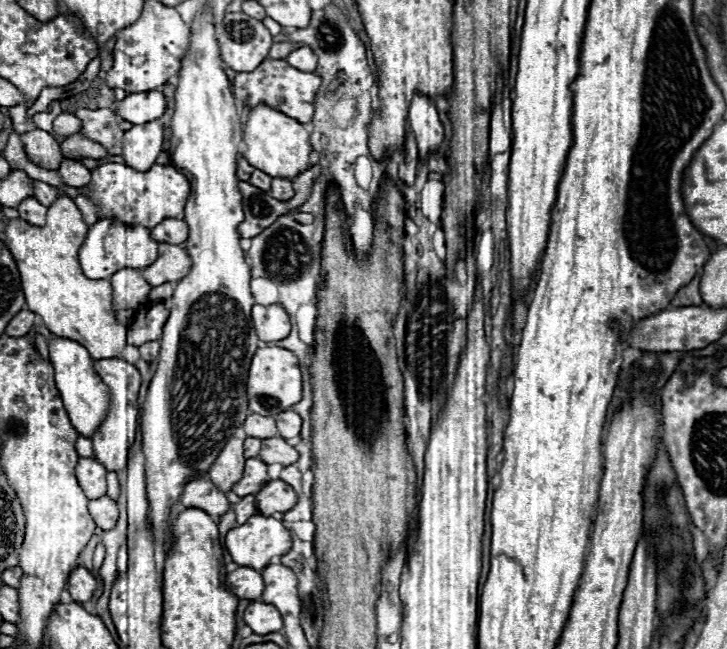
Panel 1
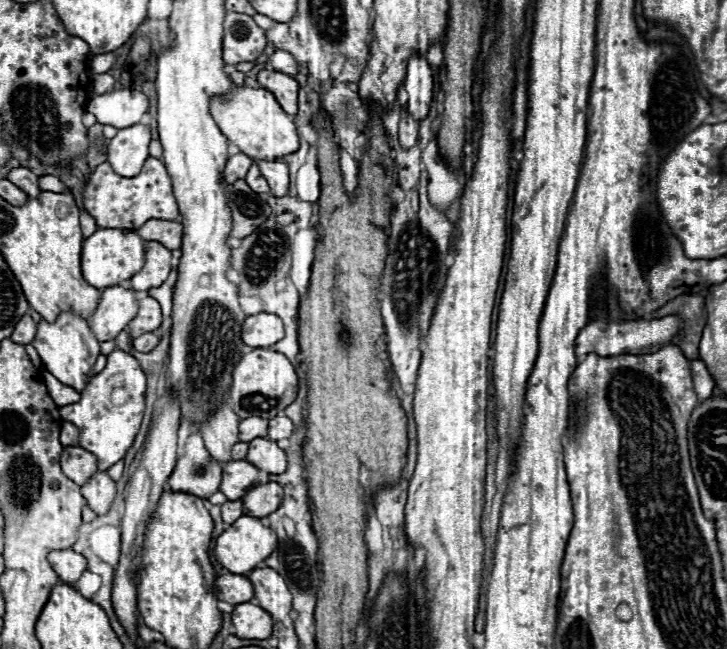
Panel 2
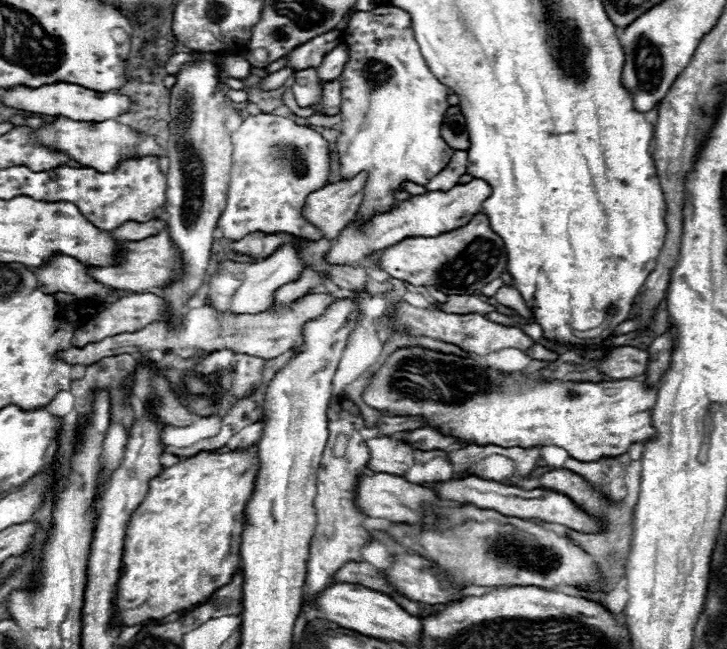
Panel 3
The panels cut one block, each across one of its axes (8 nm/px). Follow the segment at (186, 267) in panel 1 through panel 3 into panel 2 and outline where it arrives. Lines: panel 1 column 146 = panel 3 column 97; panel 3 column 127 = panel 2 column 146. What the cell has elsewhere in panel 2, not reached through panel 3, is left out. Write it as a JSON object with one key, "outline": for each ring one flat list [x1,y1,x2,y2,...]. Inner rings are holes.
{"outline":[[146,242,144,248,146,248,144,268,128,280,128,286,136,292,146,292,150,288,160,286,172,270,172,264,170,264,172,256,168,248,164,248,160,242]]}

